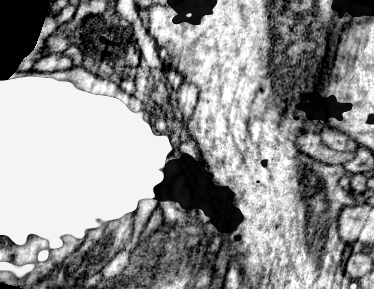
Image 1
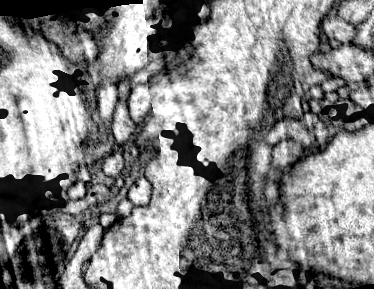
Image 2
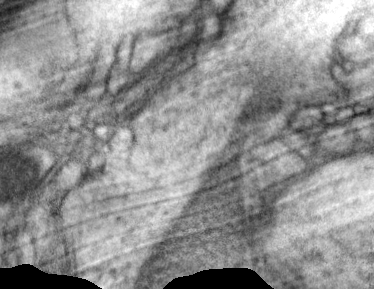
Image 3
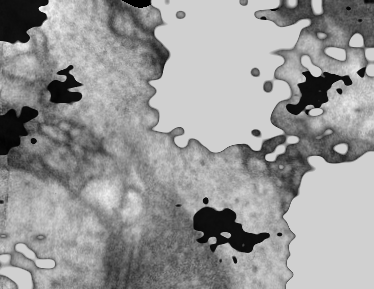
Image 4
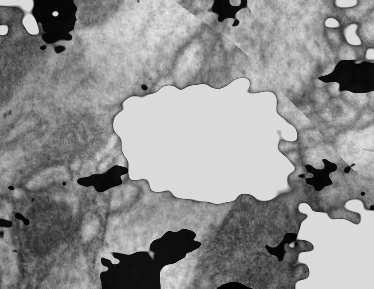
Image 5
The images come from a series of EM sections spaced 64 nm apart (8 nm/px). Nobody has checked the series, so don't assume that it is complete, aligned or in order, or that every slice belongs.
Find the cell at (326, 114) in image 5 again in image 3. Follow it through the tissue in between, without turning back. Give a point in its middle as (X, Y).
(338, 140)

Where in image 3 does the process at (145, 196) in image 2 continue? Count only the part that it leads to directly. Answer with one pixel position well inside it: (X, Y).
(121, 141)

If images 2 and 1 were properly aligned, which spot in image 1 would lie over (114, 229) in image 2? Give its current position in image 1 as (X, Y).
(171, 60)

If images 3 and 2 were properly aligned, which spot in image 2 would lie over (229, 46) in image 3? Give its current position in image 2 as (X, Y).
(224, 27)

